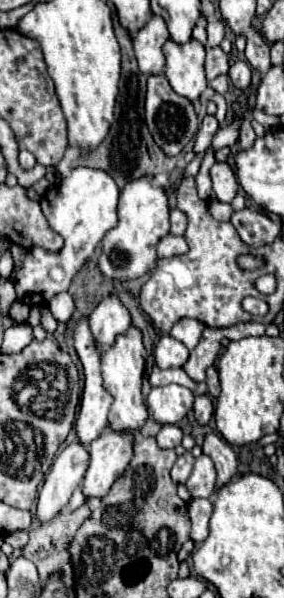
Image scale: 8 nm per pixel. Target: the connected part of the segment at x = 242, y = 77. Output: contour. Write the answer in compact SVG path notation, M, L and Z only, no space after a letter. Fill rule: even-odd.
M246 61L232 63L228 77L236 89L248 89L250 87L250 65Z

